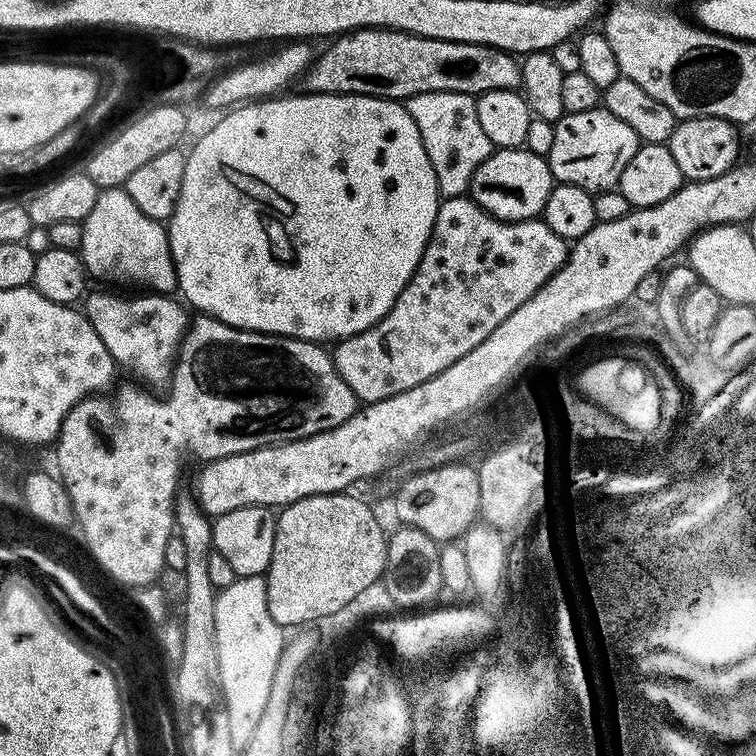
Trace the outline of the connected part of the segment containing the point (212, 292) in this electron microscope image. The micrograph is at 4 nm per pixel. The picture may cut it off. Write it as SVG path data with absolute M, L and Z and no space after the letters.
M288 95L248 102L225 111L221 115L224 117L187 153L180 197L166 224L168 245L176 267L179 295L193 309L196 307L197 313L248 332L267 332L270 336L292 336L313 342L339 342L377 324L394 306L406 282L410 282L438 214L442 199L440 187L436 184L426 146L422 146L422 134L418 134L418 126L414 126L414 118L410 118L403 103L373 96Z

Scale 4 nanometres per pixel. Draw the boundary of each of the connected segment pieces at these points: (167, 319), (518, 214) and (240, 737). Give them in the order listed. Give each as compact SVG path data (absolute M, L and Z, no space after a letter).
M89 291L83 297L82 311L90 322L90 326L94 326L98 338L102 338L106 350L110 350L110 354L116 359L117 365L123 371L125 368L126 371L133 372L137 376L137 378L135 377L137 381L145 380L145 382L140 381L145 385L153 384L154 387L162 387L161 389L163 389L174 375L174 369L180 355L180 345L183 344L185 336L190 331L189 309L172 294L124 294L128 296L115 296L112 293L115 291L104 291L108 292Z
M521 146L518 148L496 148L478 166L468 183L472 200L499 220L534 220L543 213L546 198L550 198L554 187L552 171L547 159Z
M242 576L236 579L234 586L223 589L216 597L214 626L220 671L218 688L220 692L224 691L230 742L236 750L243 749L250 742L262 718L274 682L274 670L286 643L280 624L270 618L267 589L268 582L264 576Z

